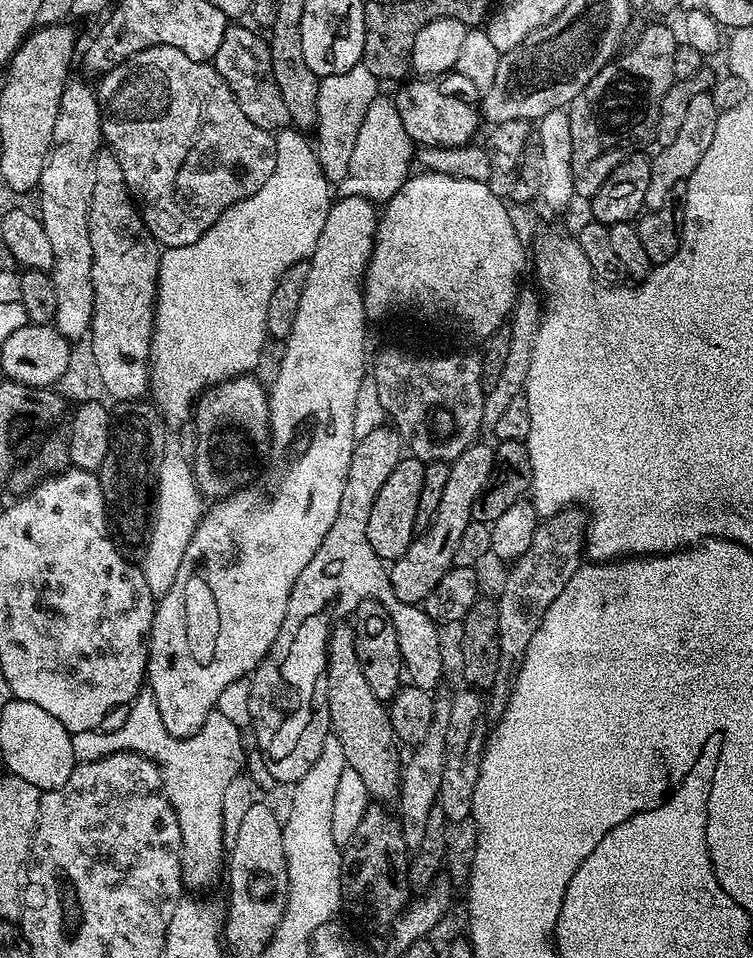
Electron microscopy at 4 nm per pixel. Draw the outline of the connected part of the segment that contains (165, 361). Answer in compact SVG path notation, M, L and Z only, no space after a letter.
M277 139L276 169L262 190L229 206L198 242L161 251L152 349L148 358L150 396L169 429L180 428L193 419L194 402L200 399L205 388L251 373L256 370L252 368L259 366L264 340L269 339L266 306L270 306L270 294L274 294L280 275L290 266L307 261L318 246L322 226L326 226L326 214L334 203L331 191L311 139L301 144Z

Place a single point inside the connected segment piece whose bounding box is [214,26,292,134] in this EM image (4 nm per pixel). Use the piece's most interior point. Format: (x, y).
(243, 61)

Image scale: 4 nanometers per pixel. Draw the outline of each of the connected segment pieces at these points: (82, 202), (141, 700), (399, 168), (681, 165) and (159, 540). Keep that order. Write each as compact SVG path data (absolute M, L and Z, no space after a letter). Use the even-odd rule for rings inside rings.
M69 79L61 92L60 109L54 118L54 132L38 185L38 215L46 230L50 250L54 250L50 269L54 298L57 299L54 326L69 342L77 342L89 335L94 314L88 200L94 186L96 154L101 148L100 101L96 99L96 88L84 80Z
M141 690L132 699L132 703L127 705L127 712L128 717L109 732L71 733L74 758L85 764L115 752L137 752L153 760L160 768L160 783L176 811L178 826L182 830L180 875L189 889L208 888L219 876L221 879L221 869L226 864L222 798L226 795L226 786L230 786L232 781L228 764L240 764L244 760L242 730L214 710L194 734L170 734L162 723L162 714L158 714L158 702L148 690Z
M387 94L376 96L374 102L370 102L370 110L366 110L366 118L362 118L358 138L354 138L350 166L342 185L343 195L386 202L398 194L413 168L414 145L410 134L406 134L406 126L402 126L402 118L398 118L395 99Z
M707 92L696 95L690 102L690 107L686 109L686 118L682 122L682 127L678 129L678 134L674 142L663 145L657 156L651 157L652 169L648 175L648 185L646 186L646 198L644 208L651 210L665 207L669 203L668 195L679 189L687 181L694 170L698 170L698 162L702 162L702 154L706 154L710 142L714 142L714 130L718 126L720 112L716 104L712 101L713 97Z
M165 455L158 465L158 471L160 477L156 483L156 514L152 518L152 537L142 554L146 586L150 586L153 596L157 598L170 590L174 574L178 574L178 566L182 564L182 554L186 554L186 546L202 515L202 493L196 486L196 473L189 457L187 460L184 456Z

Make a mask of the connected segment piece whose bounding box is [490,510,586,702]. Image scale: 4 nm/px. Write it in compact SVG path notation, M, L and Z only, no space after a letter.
M565 510L537 523L530 546L514 561L514 566L509 567L512 569L496 600L500 672L490 689L490 695L500 702L510 698L512 685L526 658L530 638L534 638L534 630L538 630L550 602L562 594L566 582L570 582L570 578L582 566L582 553L586 548L586 520L581 516L576 510Z

